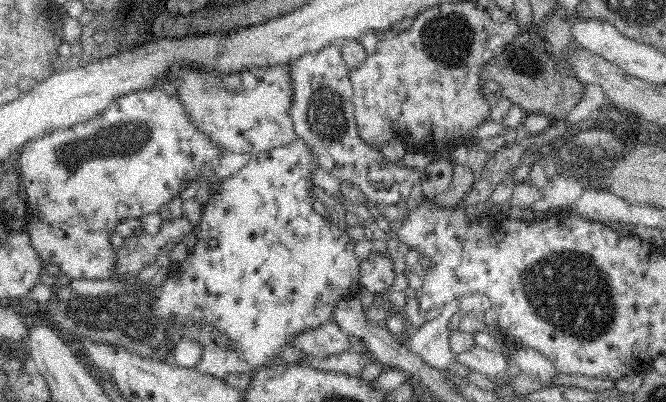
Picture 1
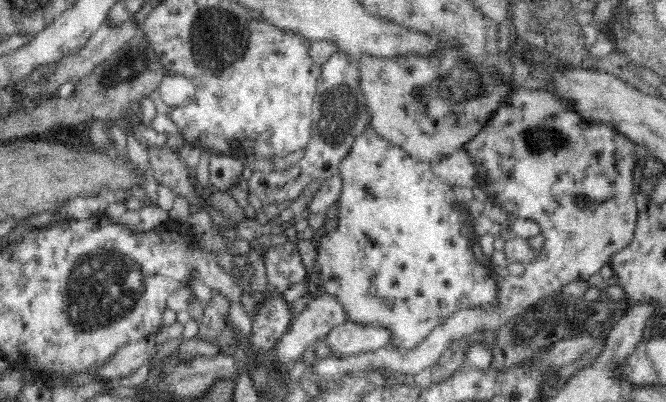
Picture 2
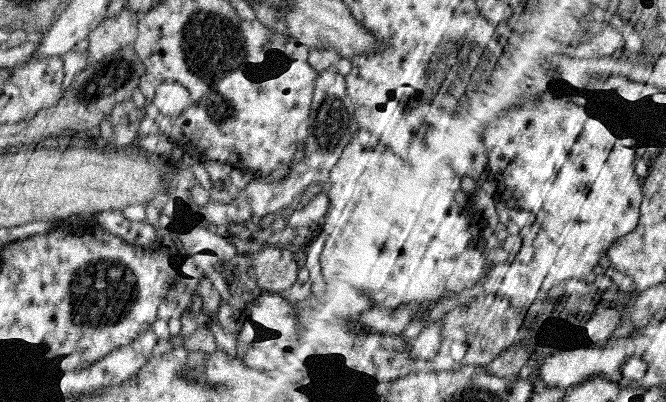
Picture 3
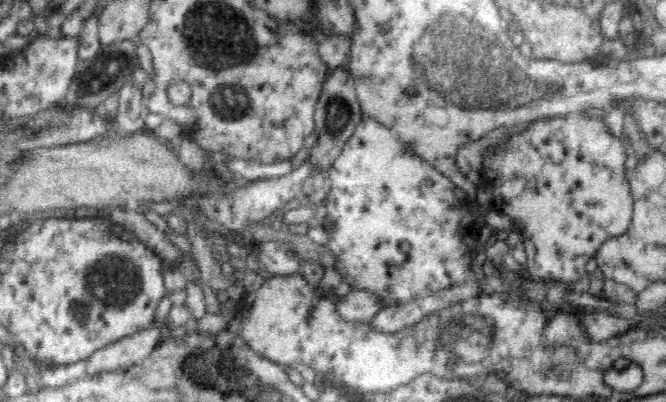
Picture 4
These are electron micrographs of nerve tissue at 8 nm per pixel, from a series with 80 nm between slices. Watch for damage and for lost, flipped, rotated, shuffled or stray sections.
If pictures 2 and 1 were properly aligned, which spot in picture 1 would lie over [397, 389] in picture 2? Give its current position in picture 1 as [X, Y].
[268, 389]

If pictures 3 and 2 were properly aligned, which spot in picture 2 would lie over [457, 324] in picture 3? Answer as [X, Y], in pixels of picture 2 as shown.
[451, 332]

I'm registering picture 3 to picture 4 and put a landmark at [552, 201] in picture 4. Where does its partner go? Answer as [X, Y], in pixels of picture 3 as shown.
[558, 193]

